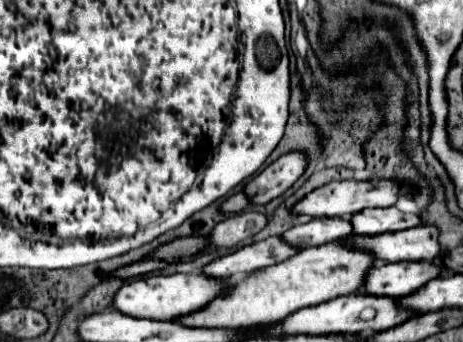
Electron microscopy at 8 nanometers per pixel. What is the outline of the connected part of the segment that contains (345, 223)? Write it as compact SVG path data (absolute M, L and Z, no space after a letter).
M316 218L304 224L298 224L284 232L284 238L290 244L296 244L298 248L308 248L308 246L318 246L326 242L334 242L338 238L350 236L352 234L352 222L346 218Z

